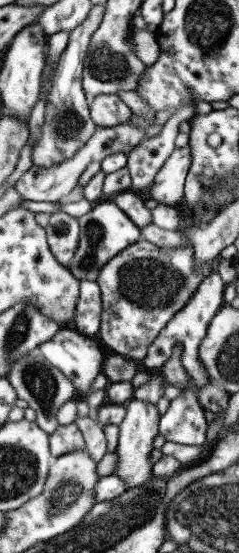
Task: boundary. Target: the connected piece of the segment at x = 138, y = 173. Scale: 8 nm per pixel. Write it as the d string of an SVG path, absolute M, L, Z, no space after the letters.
M181 105L164 124L158 134L141 141L126 154L126 168L130 176L131 192L146 198L155 173L173 152L173 139L181 122L194 116L195 105Z

